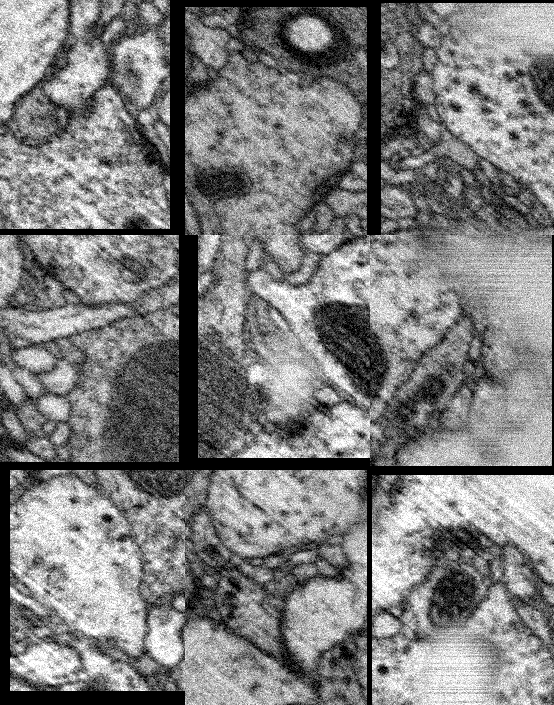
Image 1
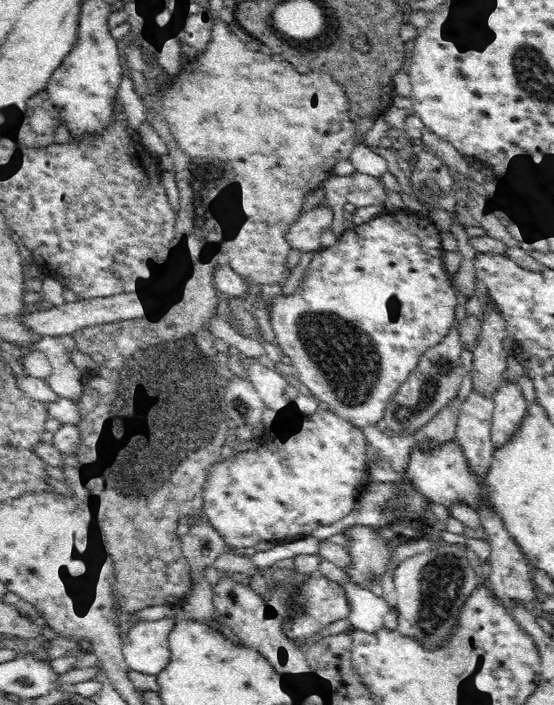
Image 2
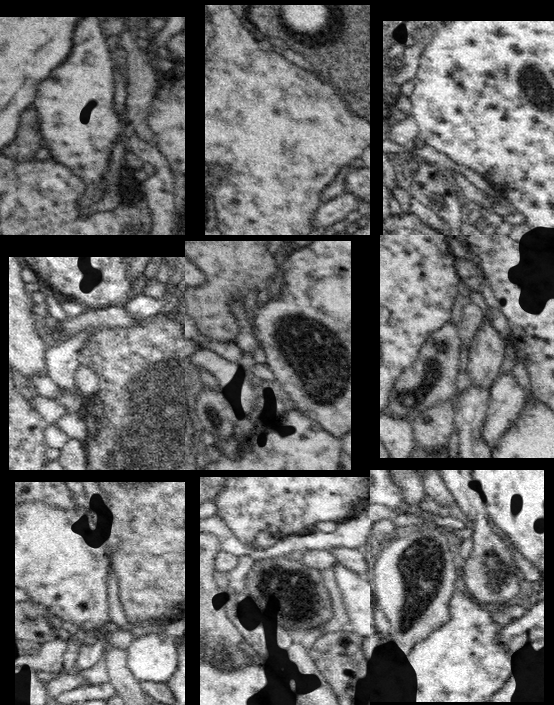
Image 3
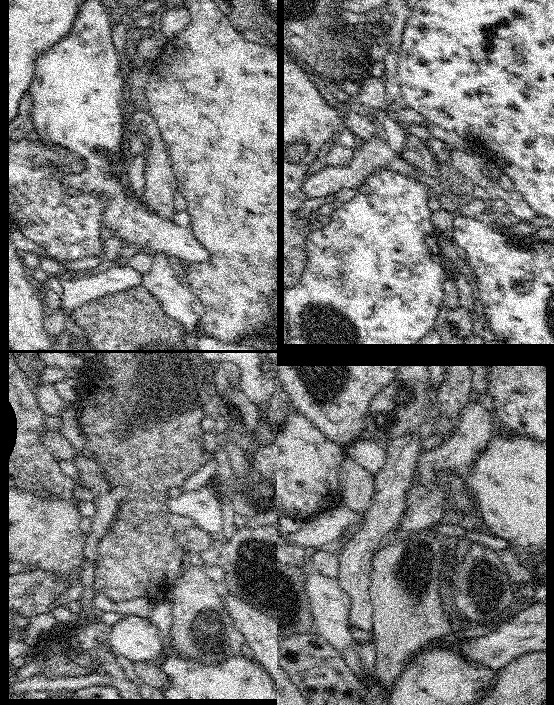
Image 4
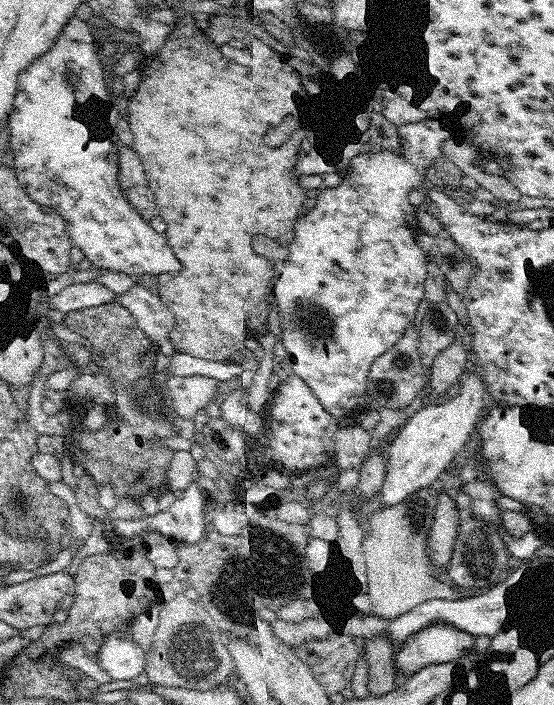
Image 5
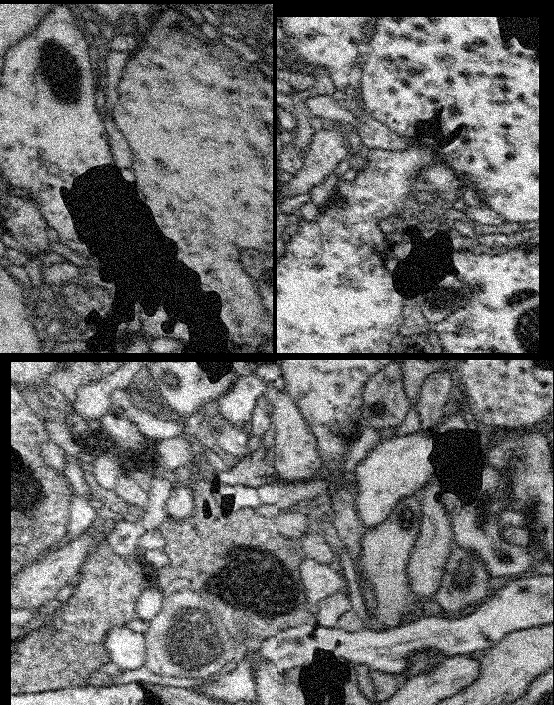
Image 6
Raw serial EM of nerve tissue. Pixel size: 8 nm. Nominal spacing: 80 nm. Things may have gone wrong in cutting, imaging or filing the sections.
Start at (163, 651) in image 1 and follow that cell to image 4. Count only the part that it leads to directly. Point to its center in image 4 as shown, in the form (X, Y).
(135, 637)

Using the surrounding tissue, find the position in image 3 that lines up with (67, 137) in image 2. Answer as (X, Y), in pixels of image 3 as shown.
(67, 153)

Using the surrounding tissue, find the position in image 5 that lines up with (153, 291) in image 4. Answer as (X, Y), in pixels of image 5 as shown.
(145, 311)

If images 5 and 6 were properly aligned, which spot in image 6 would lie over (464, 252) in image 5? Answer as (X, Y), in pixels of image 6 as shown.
(450, 285)

